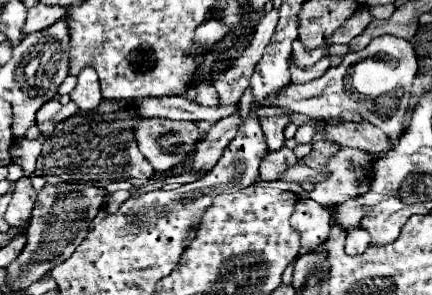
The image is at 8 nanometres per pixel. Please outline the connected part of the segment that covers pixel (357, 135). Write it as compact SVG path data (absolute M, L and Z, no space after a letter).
M369 122L363 124L339 124L335 128L325 128L325 134L329 138L329 142L337 144L337 146L351 146L351 148L361 148L373 156L381 156L385 154L391 144L389 138L383 130L375 128Z

